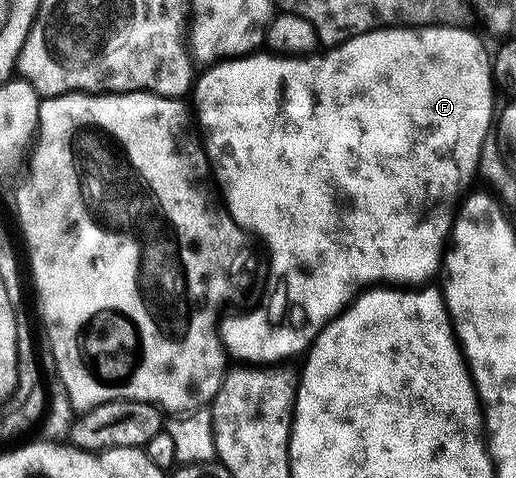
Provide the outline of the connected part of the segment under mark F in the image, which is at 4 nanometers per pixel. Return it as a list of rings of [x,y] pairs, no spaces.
[[[430,26],[430,27],[427,27],[427,28],[406,28],[406,27],[404,27],[404,28],[373,28],[373,29],[372,29],[372,30],[370,30],[370,32],[364,32],[364,33],[363,33],[363,34],[359,34],[359,35],[358,35],[358,36],[353,36],[353,37],[352,37],[352,38],[350,38],[350,40],[348,40],[348,41],[347,41],[347,42],[343,42],[343,43],[342,43],[342,44],[335,44],[335,45],[332,45],[332,46],[329,46],[329,47],[326,47],[326,48],[325,48],[325,49],[324,49],[324,51],[322,51],[322,52],[325,52],[325,53],[323,53],[323,54],[322,54],[322,56],[317,56],[317,55],[318,55],[318,54],[310,54],[310,55],[307,55],[307,56],[279,56],[279,55],[276,55],[276,54],[264,54],[264,55],[265,55],[265,56],[261,56],[261,55],[262,55],[262,54],[250,54],[250,55],[248,55],[248,56],[238,56],[238,57],[236,57],[236,58],[230,58],[230,59],[227,59],[227,60],[219,60],[219,61],[216,61],[216,62],[214,62],[214,63],[212,63],[212,64],[210,64],[210,65],[208,65],[208,67],[206,67],[206,68],[205,68],[205,69],[204,69],[204,71],[205,71],[205,73],[203,73],[203,74],[202,74],[202,76],[201,76],[201,73],[200,73],[200,75],[198,75],[198,76],[197,76],[197,77],[196,77],[196,80],[195,80],[195,83],[194,83],[194,85],[193,85],[193,87],[192,87],[192,89],[191,89],[191,97],[192,97],[192,96],[193,96],[193,104],[192,104],[192,100],[191,100],[191,108],[192,108],[192,111],[193,111],[193,112],[194,112],[194,113],[195,113],[195,120],[196,120],[196,123],[197,123],[197,124],[198,124],[198,125],[199,125],[199,132],[200,132],[200,135],[201,135],[201,136],[202,136],[202,137],[203,137],[203,147],[204,147],[204,150],[205,150],[205,157],[206,157],[206,158],[208,158],[208,159],[209,159],[209,171],[210,171],[210,173],[211,173],[211,176],[212,176],[212,179],[213,179],[213,180],[214,180],[214,181],[215,181],[215,188],[216,188],[216,191],[217,191],[217,192],[218,192],[218,193],[219,193],[219,196],[220,196],[220,199],[221,199],[221,200],[222,200],[222,201],[223,201],[223,207],[224,207],[224,208],[225,208],[225,209],[226,209],[226,210],[228,210],[228,211],[229,211],[229,216],[230,216],[230,217],[231,217],[231,219],[232,219],[232,220],[234,220],[234,221],[235,221],[235,223],[237,223],[237,224],[238,224],[238,226],[240,226],[240,227],[241,227],[241,228],[244,228],[244,229],[245,229],[245,231],[246,231],[246,232],[248,232],[248,233],[250,233],[250,234],[252,234],[252,235],[253,235],[253,236],[254,236],[254,237],[256,237],[256,239],[257,239],[257,240],[258,240],[258,241],[260,241],[260,240],[259,240],[259,239],[261,239],[261,240],[262,240],[262,242],[263,242],[263,243],[265,243],[265,244],[266,244],[266,246],[267,246],[267,247],[269,247],[269,276],[270,276],[270,278],[271,278],[271,279],[273,279],[273,289],[271,289],[271,290],[270,290],[270,292],[269,292],[269,297],[267,297],[267,298],[266,298],[266,300],[265,300],[265,305],[263,305],[263,306],[262,306],[262,308],[261,308],[261,309],[259,309],[259,310],[258,310],[258,312],[253,312],[253,313],[251,313],[251,314],[250,314],[250,316],[249,316],[249,317],[247,317],[247,318],[246,318],[246,320],[229,320],[229,321],[227,321],[227,322],[226,322],[226,324],[225,324],[225,321],[224,321],[224,323],[222,323],[222,324],[221,324],[221,325],[220,325],[220,328],[219,328],[219,335],[220,335],[220,337],[221,337],[221,346],[222,346],[222,348],[224,348],[224,349],[225,349],[225,351],[226,351],[226,353],[228,353],[228,355],[229,355],[229,356],[230,356],[230,357],[232,357],[232,359],[233,359],[233,356],[234,356],[234,358],[235,358],[235,359],[237,359],[237,362],[240,362],[240,363],[241,363],[241,364],[242,364],[242,365],[245,365],[245,366],[277,366],[277,365],[280,365],[280,364],[281,364],[281,363],[282,363],[282,362],[285,362],[285,361],[281,361],[281,360],[289,360],[289,359],[291,359],[291,358],[292,358],[292,356],[295,356],[295,355],[297,355],[297,354],[298,354],[298,353],[299,353],[299,352],[301,352],[301,353],[304,353],[304,352],[305,352],[305,351],[306,351],[306,349],[308,349],[308,347],[309,347],[309,345],[310,345],[310,344],[312,344],[312,342],[313,342],[313,339],[314,339],[314,338],[316,338],[316,336],[317,336],[317,335],[319,335],[319,333],[321,333],[321,332],[322,332],[322,330],[323,330],[323,329],[325,329],[325,327],[326,327],[326,326],[327,326],[327,325],[329,325],[329,322],[330,322],[330,320],[332,320],[332,319],[333,319],[333,317],[334,317],[334,316],[337,316],[337,315],[338,315],[338,313],[340,313],[340,312],[341,312],[341,309],[342,309],[342,308],[344,308],[344,307],[346,307],[346,305],[348,305],[348,303],[349,303],[349,301],[350,301],[350,300],[351,300],[351,299],[352,299],[352,298],[353,298],[353,297],[354,297],[354,296],[356,296],[356,295],[357,295],[357,293],[358,293],[358,292],[360,292],[360,291],[362,291],[362,289],[364,289],[364,288],[365,288],[365,287],[366,287],[366,286],[377,286],[377,285],[380,285],[380,284],[381,284],[381,283],[382,283],[382,282],[396,282],[396,283],[397,283],[397,284],[398,284],[398,285],[401,285],[401,286],[421,286],[421,285],[424,285],[424,284],[425,284],[425,283],[426,283],[426,282],[429,282],[429,281],[432,281],[432,280],[429,280],[429,279],[431,279],[431,278],[432,278],[432,276],[433,276],[433,275],[435,275],[435,274],[436,274],[436,272],[437,272],[437,275],[438,275],[438,272],[439,272],[439,269],[440,269],[440,268],[441,268],[441,267],[442,267],[442,264],[443,264],[443,253],[444,253],[444,251],[445,251],[445,249],[446,249],[446,247],[447,247],[447,241],[448,241],[448,239],[449,239],[449,230],[450,230],[450,228],[451,228],[451,227],[452,227],[452,224],[453,224],[453,222],[454,222],[454,219],[455,219],[455,207],[456,207],[456,206],[457,206],[457,205],[458,205],[458,202],[459,202],[459,197],[460,197],[460,196],[461,196],[461,195],[462,195],[462,192],[461,192],[461,187],[463,187],[463,186],[464,186],[464,184],[465,184],[465,183],[467,183],[467,182],[468,182],[468,180],[469,180],[469,179],[471,179],[471,178],[472,178],[472,176],[473,176],[473,178],[474,178],[474,177],[476,177],[476,176],[477,176],[477,175],[478,175],[478,164],[479,164],[479,162],[480,162],[480,151],[481,151],[481,149],[482,149],[482,148],[483,148],[483,140],[484,140],[484,138],[485,138],[485,137],[486,137],[486,136],[487,136],[487,135],[488,135],[488,134],[489,134],[489,133],[491,133],[491,129],[492,129],[492,128],[493,128],[493,127],[494,127],[494,124],[495,124],[495,107],[494,107],[494,108],[493,108],[493,94],[494,94],[494,95],[495,95],[495,85],[494,85],[494,82],[493,82],[493,66],[492,66],[492,63],[491,63],[491,52],[490,52],[490,49],[489,49],[489,50],[487,50],[487,49],[485,49],[485,44],[484,44],[484,42],[483,42],[483,41],[481,41],[481,40],[480,40],[480,38],[479,38],[479,37],[477,37],[477,36],[476,36],[476,34],[475,34],[475,33],[473,33],[473,32],[472,32],[472,30],[471,30],[471,29],[469,29],[469,28],[457,28],[457,27],[458,27],[458,26]]]

